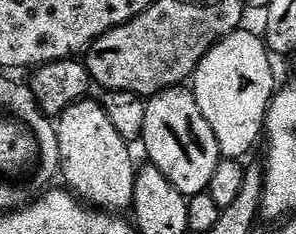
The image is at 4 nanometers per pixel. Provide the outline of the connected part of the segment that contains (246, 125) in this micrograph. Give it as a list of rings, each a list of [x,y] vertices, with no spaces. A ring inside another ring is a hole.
[[[240,30],[231,32],[217,41],[196,66],[195,74],[189,81],[189,87],[195,93],[197,106],[201,106],[201,114],[205,114],[205,122],[209,122],[209,130],[213,130],[213,138],[217,138],[220,157],[243,160],[254,150],[258,140],[260,143],[267,123],[267,111],[277,91],[271,60],[273,61],[272,53],[262,35],[254,36],[251,32]]]

